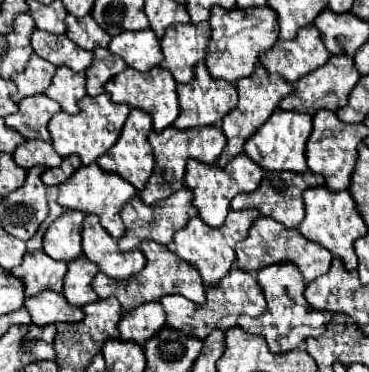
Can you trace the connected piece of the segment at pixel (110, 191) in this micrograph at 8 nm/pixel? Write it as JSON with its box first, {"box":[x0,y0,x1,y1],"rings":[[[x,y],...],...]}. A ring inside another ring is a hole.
{"box":[57,163,137,239],"rings":[[[97,163],[91,165],[81,165],[67,183],[59,185],[59,197],[57,203],[65,209],[77,209],[83,213],[97,213],[101,217],[101,225],[107,229],[107,233],[115,239],[119,239],[125,231],[123,221],[121,221],[121,207],[125,205],[125,201],[129,201],[133,195],[137,193],[137,189],[133,189],[133,185],[129,185],[125,179],[121,179],[117,173],[109,173],[103,171]]]}

